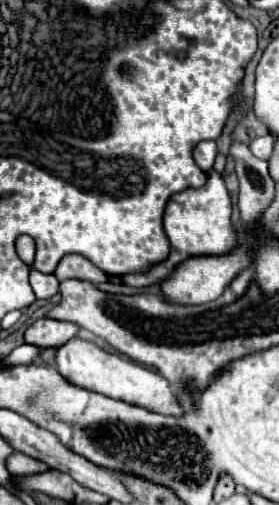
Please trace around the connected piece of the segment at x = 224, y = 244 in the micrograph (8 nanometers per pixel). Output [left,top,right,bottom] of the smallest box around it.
[122,171,240,287]

